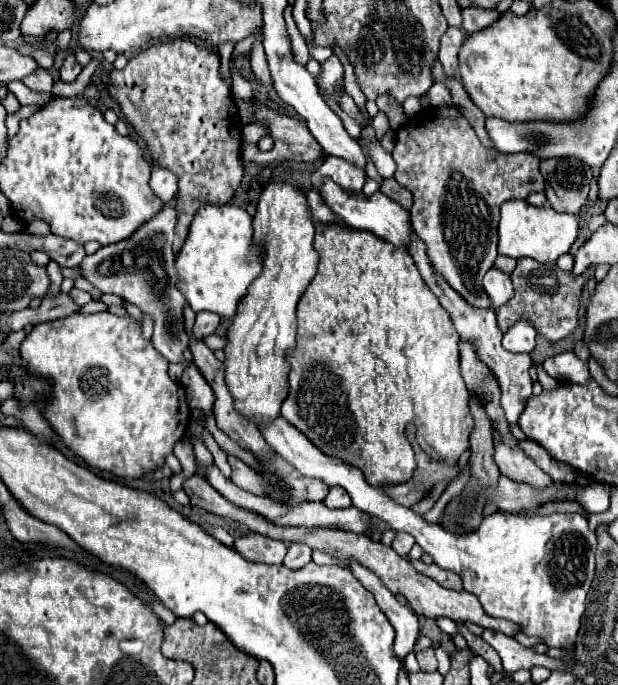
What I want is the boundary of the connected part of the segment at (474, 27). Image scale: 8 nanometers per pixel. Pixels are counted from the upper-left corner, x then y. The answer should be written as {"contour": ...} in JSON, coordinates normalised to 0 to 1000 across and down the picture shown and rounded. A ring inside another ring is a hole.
{"contour":[[[752,10],[746,13],[746,25],[749,25],[749,42],[756,48],[765,48],[794,36],[807,25],[807,16],[778,16],[775,10]]]}

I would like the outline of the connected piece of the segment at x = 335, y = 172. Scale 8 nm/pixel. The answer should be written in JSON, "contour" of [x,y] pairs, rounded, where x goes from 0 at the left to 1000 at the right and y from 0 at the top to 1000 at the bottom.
{"contour":[[[526,229],[523,241],[503,255],[506,276],[516,276],[526,258],[536,258],[558,279],[584,279],[591,270],[591,247],[574,244],[571,238],[561,238],[561,232],[549,229]]]}

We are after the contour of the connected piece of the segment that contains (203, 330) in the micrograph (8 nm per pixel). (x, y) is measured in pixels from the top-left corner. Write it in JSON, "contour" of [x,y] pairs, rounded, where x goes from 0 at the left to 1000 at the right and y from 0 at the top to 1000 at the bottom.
{"contour":[[[328,454],[328,457],[319,457],[319,469],[316,469],[316,477],[312,477],[312,486],[316,486],[319,495],[328,495],[328,492],[348,486],[351,474],[354,474],[354,460]]]}

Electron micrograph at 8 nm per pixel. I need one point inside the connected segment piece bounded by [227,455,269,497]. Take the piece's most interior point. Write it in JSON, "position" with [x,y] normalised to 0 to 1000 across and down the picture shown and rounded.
{"position":[396,696]}

